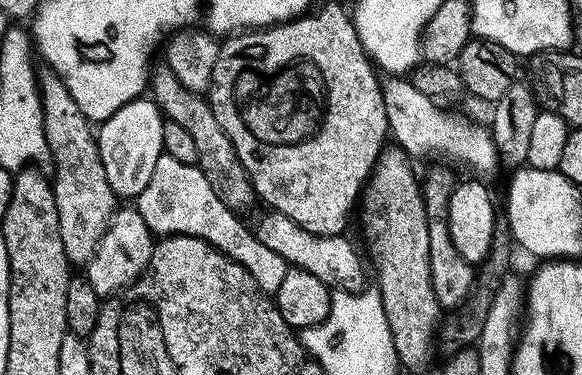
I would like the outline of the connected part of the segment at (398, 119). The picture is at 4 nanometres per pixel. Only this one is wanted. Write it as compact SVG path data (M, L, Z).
M391 74L384 77L380 84L382 86L382 101L385 102L385 112L387 118L388 131L391 133L394 143L403 149L412 159L418 160L429 154L443 154L451 158L456 158L459 162L469 164L476 172L476 175L487 178L487 175L493 173L497 166L500 167L501 161L499 152L496 150L496 144L492 140L490 131L483 125L477 126L463 118L449 114L430 96L422 94L417 90L406 77Z

